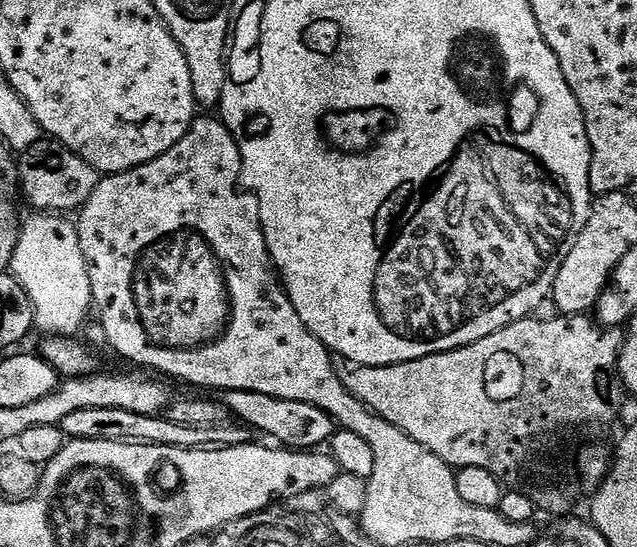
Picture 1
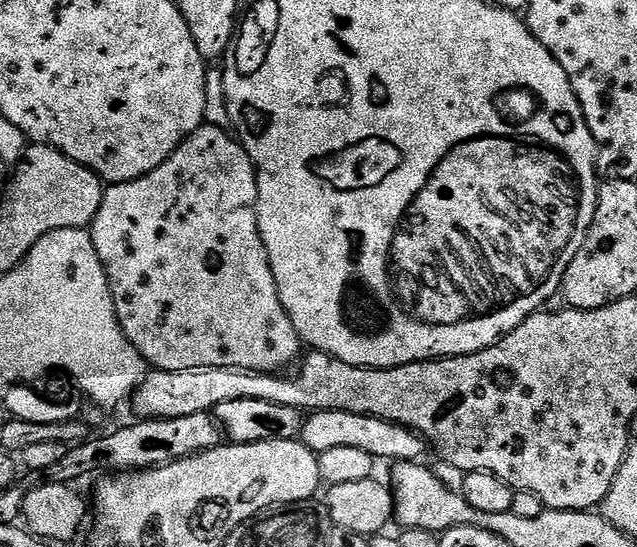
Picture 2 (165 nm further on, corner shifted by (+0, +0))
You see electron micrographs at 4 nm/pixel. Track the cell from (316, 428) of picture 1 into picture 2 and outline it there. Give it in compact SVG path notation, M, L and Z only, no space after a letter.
M322 410L321 412L308 412L304 429L300 431L298 437L301 444L305 444L309 450L319 454L322 450L331 450L338 446L349 446L357 450L366 450L377 462L392 460L391 462L403 462L405 460L414 460L417 462L425 459L424 455L430 452L430 445L423 436L410 431L406 426L395 424L389 420L383 420L377 416L367 416L366 414L350 414L346 410Z

